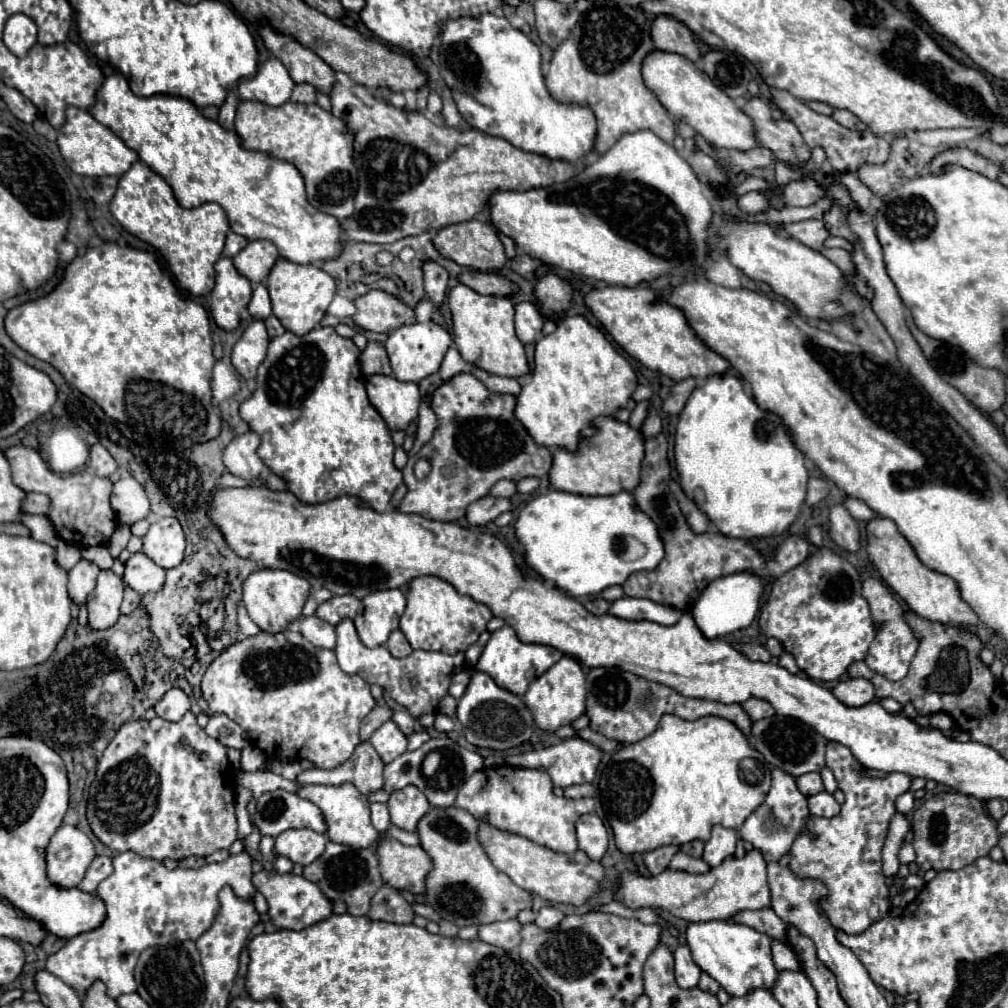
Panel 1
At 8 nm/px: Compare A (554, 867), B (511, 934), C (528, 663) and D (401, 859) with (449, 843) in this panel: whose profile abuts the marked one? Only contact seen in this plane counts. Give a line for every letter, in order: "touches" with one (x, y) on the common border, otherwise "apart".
A: touches (497, 867)
B: touches (497, 920)
C: apart
D: touches (430, 870)

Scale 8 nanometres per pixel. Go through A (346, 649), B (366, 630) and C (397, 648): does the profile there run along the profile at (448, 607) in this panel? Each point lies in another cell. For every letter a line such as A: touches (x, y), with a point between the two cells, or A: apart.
A: touches (439, 651)
B: touches (403, 612)
C: touches (406, 638)

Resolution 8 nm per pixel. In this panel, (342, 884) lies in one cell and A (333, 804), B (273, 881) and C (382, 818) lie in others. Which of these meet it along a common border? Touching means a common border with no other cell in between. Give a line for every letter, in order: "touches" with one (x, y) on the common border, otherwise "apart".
A: touches (350, 846)
B: touches (317, 886)
C: apart

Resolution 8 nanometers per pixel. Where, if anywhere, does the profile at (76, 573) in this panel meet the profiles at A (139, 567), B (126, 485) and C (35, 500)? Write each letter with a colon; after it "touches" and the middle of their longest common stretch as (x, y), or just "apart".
A: apart
B: apart
C: apart

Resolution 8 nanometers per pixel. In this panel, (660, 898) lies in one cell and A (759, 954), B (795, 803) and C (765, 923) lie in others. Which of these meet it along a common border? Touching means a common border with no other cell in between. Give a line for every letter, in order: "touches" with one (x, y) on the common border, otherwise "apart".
A: touches (708, 920)
B: touches (761, 854)
C: touches (748, 909)

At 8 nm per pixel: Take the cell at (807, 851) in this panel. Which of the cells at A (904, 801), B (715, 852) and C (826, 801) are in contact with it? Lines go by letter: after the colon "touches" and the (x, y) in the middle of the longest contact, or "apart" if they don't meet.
A: touches (897, 797)
B: apart
C: touches (827, 817)

